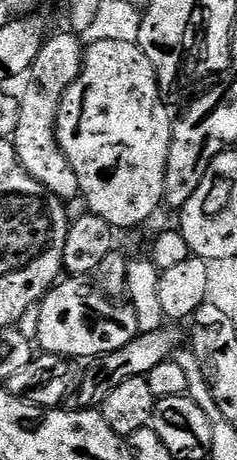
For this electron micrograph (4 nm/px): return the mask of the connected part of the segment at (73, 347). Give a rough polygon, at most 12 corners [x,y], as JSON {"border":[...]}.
{"border":[[87,279],[38,306],[38,348],[100,357],[140,334],[130,304]]}

